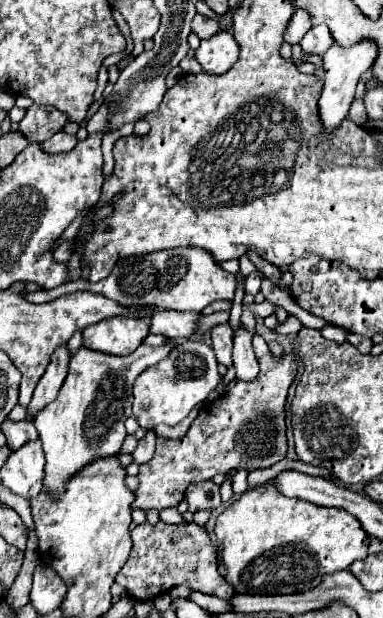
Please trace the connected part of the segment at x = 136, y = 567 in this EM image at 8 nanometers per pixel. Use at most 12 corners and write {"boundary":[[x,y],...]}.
{"boundary":[[145,522],[115,578],[153,600],[183,582],[225,600],[205,526]]}

